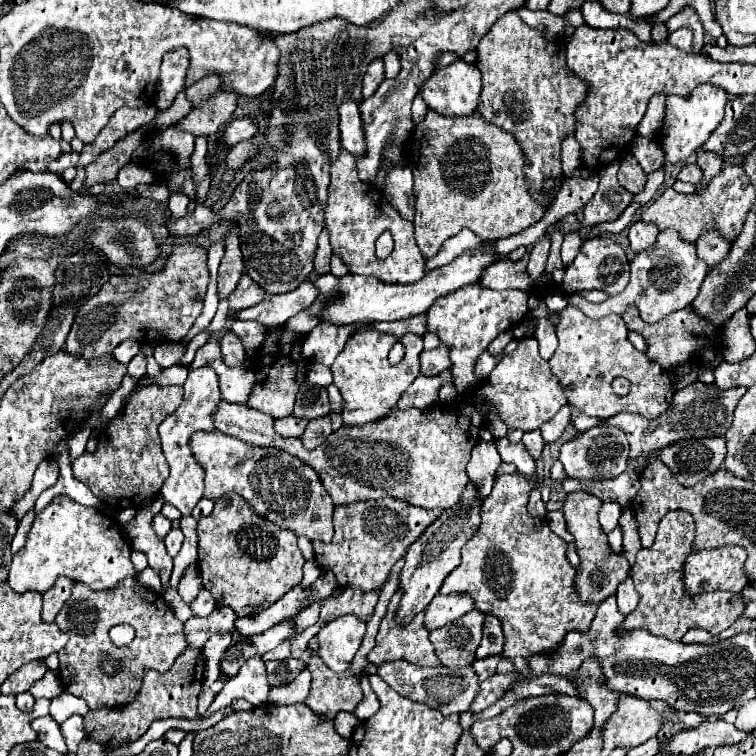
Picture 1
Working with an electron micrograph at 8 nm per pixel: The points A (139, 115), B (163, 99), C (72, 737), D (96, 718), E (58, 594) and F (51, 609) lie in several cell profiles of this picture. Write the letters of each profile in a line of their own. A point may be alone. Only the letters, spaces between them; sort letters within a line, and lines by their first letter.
A
B
C
D
E F

